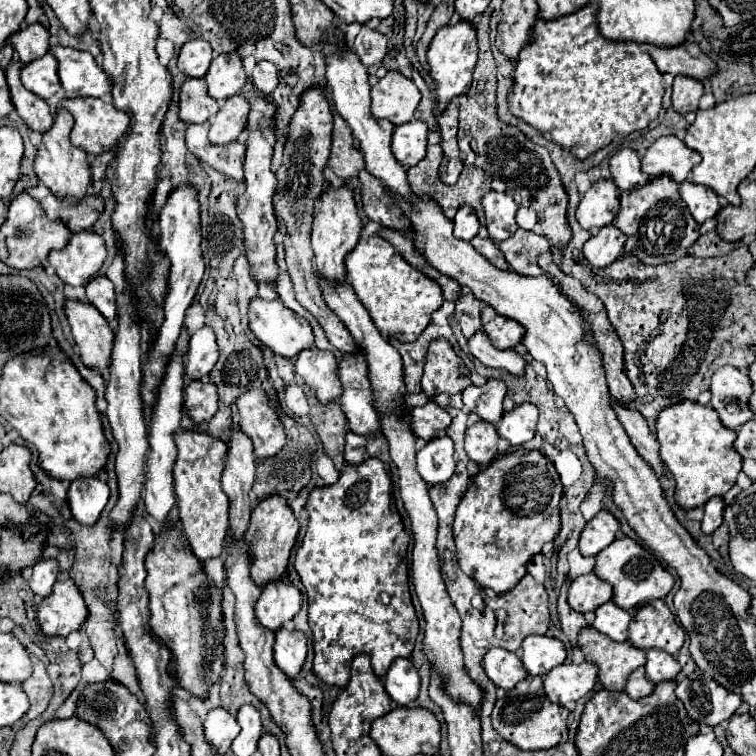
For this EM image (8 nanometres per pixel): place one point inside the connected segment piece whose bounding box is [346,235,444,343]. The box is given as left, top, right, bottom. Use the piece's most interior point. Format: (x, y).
(400, 299)

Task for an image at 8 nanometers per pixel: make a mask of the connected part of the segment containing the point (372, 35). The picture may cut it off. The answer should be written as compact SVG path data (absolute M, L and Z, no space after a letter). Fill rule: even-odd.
M362 27L362 31L356 35L354 39L354 45L352 45L354 53L358 55L358 59L370 67L370 65L376 65L384 59L386 51L388 51L388 41L382 33L378 33L376 29L368 29L368 27Z

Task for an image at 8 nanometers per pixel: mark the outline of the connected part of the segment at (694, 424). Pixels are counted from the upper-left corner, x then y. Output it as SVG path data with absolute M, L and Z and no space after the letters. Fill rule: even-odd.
M682 401L666 407L658 415L656 435L660 441L660 457L676 477L676 503L682 509L694 509L712 497L704 507L702 531L706 535L714 533L722 525L722 513L726 507L724 499L714 495L724 495L730 491L742 469L742 457L734 449L736 431L724 427L712 407L694 401Z

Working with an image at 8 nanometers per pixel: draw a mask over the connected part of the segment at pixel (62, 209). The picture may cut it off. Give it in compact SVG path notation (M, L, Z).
M50 193L40 201L40 205L46 211L48 219L62 221L72 233L92 227L104 209L102 199L96 195L84 197L84 201L80 201L78 205L66 205L66 201L58 201L58 197Z

